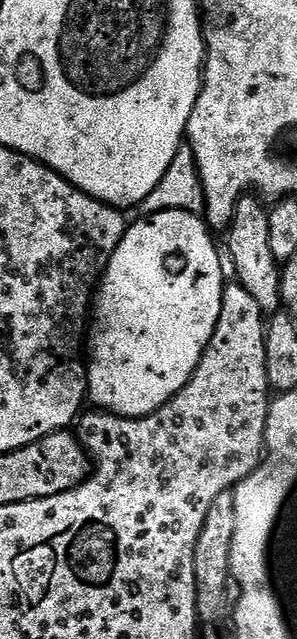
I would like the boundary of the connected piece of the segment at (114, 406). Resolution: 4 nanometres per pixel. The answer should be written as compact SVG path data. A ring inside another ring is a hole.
M162 211L161 213L155 213L149 217L140 217L136 219L136 222L129 224L124 231L124 237L118 243L118 247L114 251L114 255L110 259L110 263L106 267L104 276L100 278L100 284L94 294L94 308L91 310L90 317L90 336L87 338L86 345L86 364L88 367L88 397L90 398L97 410L106 413L116 413L119 417L145 417L150 415L154 411L158 411L163 407L163 405L168 402L174 395L178 395L178 391L182 391L182 387L186 387L186 383L194 375L194 371L198 367L198 363L202 359L202 355L206 351L206 347L210 343L210 339L214 335L214 331L218 327L218 319L222 315L222 295L224 294L224 287L226 284L226 278L224 278L224 269L226 273L226 265L222 260L222 253L216 250L216 245L212 242L212 236L214 236L213 230L209 228L206 224L205 218L203 216L197 215L195 213L187 213L186 211Z

